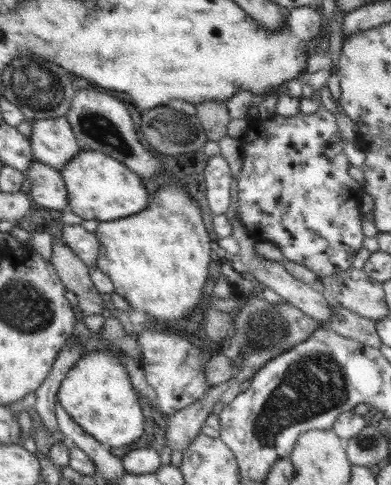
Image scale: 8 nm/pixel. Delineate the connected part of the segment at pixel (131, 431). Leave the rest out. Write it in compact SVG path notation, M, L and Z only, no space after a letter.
M99 350L81 356L74 363L59 386L57 401L89 435L113 450L143 435L143 411L135 392L124 363L111 352Z

